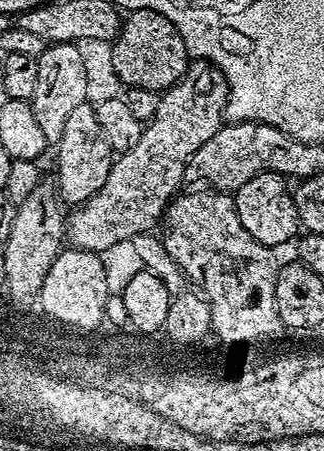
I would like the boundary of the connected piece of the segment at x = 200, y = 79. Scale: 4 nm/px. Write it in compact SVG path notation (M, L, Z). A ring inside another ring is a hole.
M192 60L189 71L179 82L162 94L159 106L151 121L143 126L141 140L137 147L128 153L120 153L111 162L111 170L105 179L105 183L97 193L84 201L82 205L72 208L69 213L69 241L76 249L84 249L90 253L102 254L107 248L122 240L129 240L139 233L150 233L155 229L154 225L164 220L167 207L173 198L180 192L184 184L187 164L189 159L225 123L223 112L227 106L227 80L221 71L214 65L208 65L205 61Z

